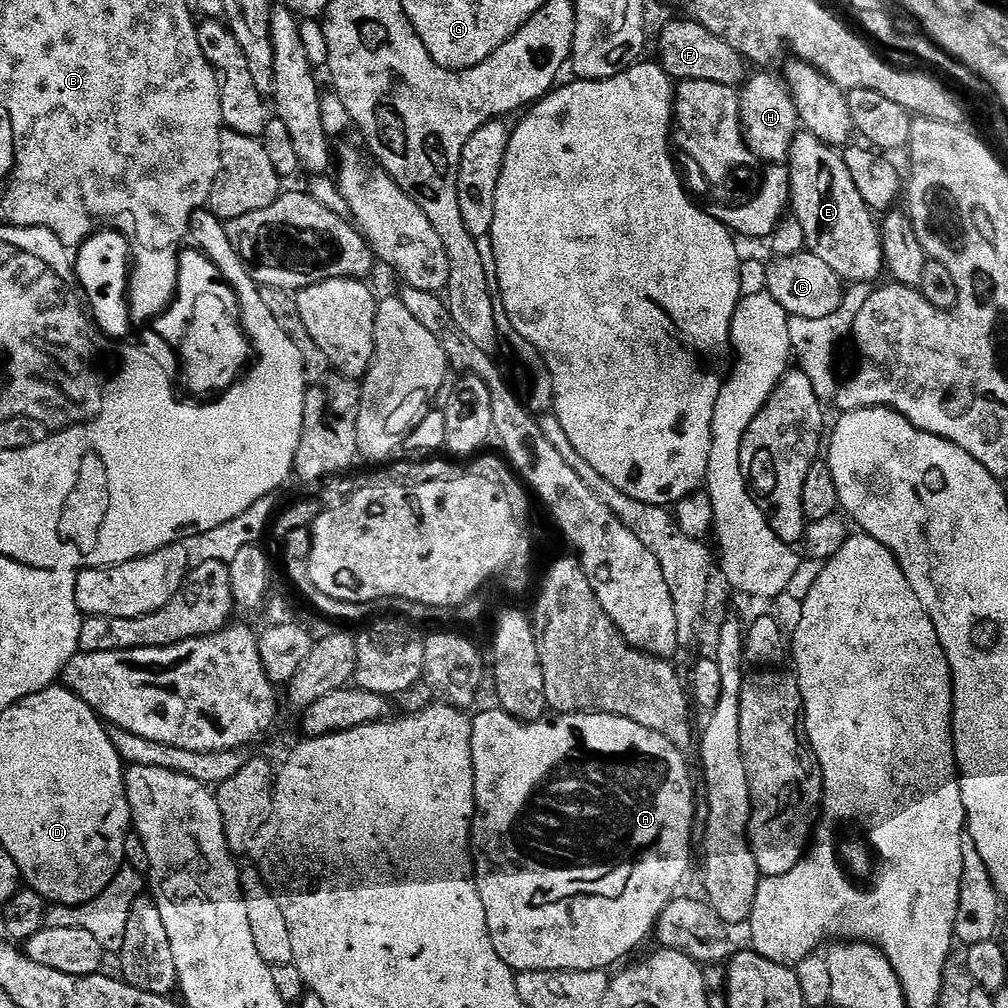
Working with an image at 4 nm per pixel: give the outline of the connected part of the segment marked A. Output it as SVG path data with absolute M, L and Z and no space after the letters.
M493 706L489 712L480 712L472 720L472 761L476 771L476 819L472 830L472 839L475 847L485 852L488 856L493 856L496 861L493 864L477 863L474 868L476 885L482 894L482 906L486 906L486 922L490 926L490 934L494 942L494 950L512 968L512 971L519 974L521 972L536 971L598 971L600 969L611 969L611 964L616 964L627 952L632 952L644 939L653 935L658 918L662 910L681 891L680 883L688 876L688 867L692 864L692 823L696 820L696 792L692 789L692 772L688 769L688 760L683 756L681 745L675 744L670 738L650 730L646 726L638 726L630 718L622 718L614 714L605 712L562 712L549 718L539 720L520 720L517 716L511 716L499 706Z

